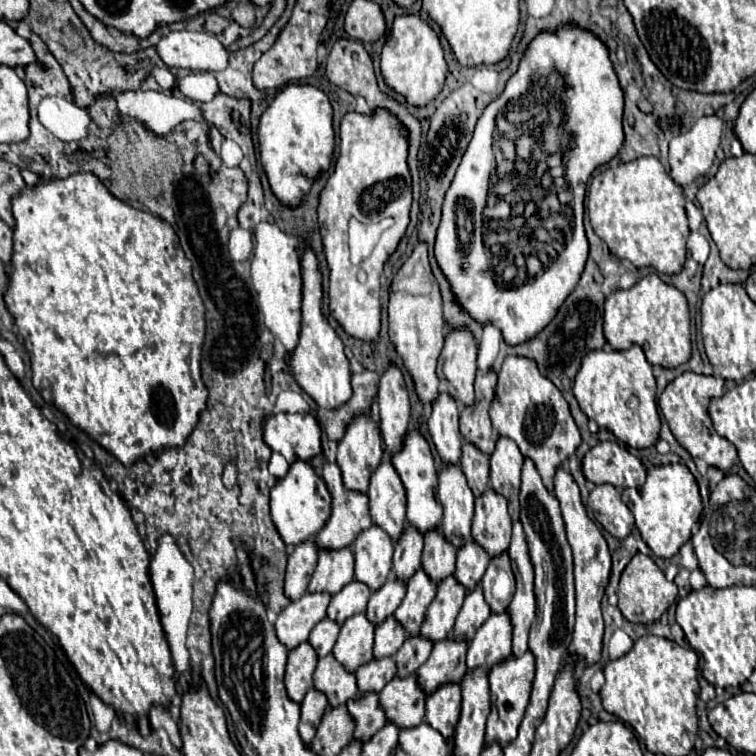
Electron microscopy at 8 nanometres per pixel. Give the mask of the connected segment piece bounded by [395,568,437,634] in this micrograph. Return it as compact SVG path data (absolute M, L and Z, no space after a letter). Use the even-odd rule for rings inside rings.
M419 568L407 582L407 594L401 602L401 606L395 610L395 618L405 626L407 634L417 634L419 626L423 622L425 610L435 598L437 584L431 580L431 576Z

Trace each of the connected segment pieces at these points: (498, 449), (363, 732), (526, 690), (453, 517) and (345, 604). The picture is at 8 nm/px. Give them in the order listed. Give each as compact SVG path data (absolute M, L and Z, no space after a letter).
M499 438L491 454L491 486L509 500L509 514L513 520L519 518L519 486L521 486L521 464L523 454L511 438Z
M367 692L367 694L357 696L355 700L347 702L347 708L349 708L349 714L357 722L355 738L361 742L367 742L387 722L387 718L383 718L383 706L379 706L377 692Z
M527 650L523 656L515 658L513 654L507 656L503 662L495 664L489 674L489 686L491 686L491 714L487 718L487 736L485 742L491 742L493 738L499 740L501 746L507 746L511 740L515 740L519 722L523 720L525 708L529 704L531 696L531 682L535 678L535 656L531 650Z
M445 464L439 472L437 496L443 506L441 530L449 542L457 548L471 538L471 518L473 518L473 492L467 486L467 478L459 464Z
M351 580L347 586L343 586L343 590L339 590L339 594L333 596L327 608L327 616L343 624L349 616L363 612L367 608L369 594L371 594L369 586L363 586L363 582L359 580Z

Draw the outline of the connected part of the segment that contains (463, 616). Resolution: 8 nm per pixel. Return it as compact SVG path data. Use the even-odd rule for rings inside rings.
M477 584L465 596L463 608L461 608L459 618L455 622L455 628L453 628L453 638L455 640L471 640L475 636L475 630L489 618L489 614L491 614L491 610L485 602L483 586Z

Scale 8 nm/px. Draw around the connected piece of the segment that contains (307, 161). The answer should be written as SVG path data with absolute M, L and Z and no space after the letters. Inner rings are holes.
M287 84L259 118L259 152L273 194L287 206L295 206L309 192L313 178L329 170L335 134L329 98L309 84Z

